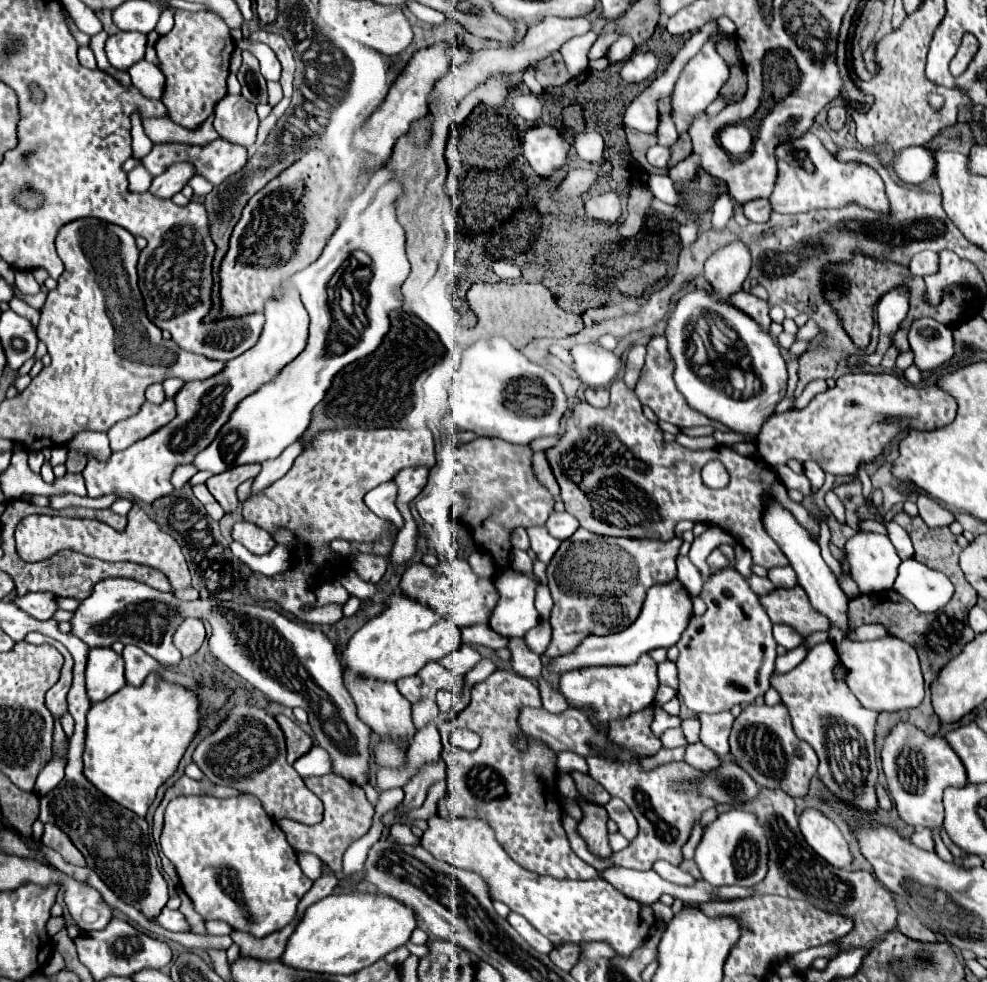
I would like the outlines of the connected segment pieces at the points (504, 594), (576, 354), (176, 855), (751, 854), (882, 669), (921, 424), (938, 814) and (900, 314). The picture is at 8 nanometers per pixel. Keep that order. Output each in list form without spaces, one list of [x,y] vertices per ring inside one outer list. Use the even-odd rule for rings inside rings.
[[[504,570],[494,578],[494,586],[500,592],[500,602],[490,618],[492,630],[504,638],[522,638],[540,620],[534,608],[536,582],[512,570]]]
[[[596,344],[572,346],[570,356],[574,360],[574,372],[586,386],[608,386],[616,380],[622,360]]]
[[[246,792],[224,800],[214,796],[174,798],[164,812],[160,846],[164,856],[176,866],[184,892],[204,920],[222,920],[234,930],[252,932],[254,936],[268,936],[288,926],[296,916],[298,902],[312,888],[312,880],[300,870],[296,852],[288,844],[278,822],[264,812],[260,800]]]
[[[734,808],[732,812],[724,812],[704,828],[702,842],[696,848],[696,864],[702,872],[702,878],[714,886],[732,886],[732,884],[756,886],[760,880],[764,880],[764,876],[768,872],[768,838],[766,838],[766,832],[752,812],[746,812],[740,808]]]
[[[886,636],[872,642],[856,642],[844,638],[838,644],[838,656],[848,670],[848,688],[866,708],[876,712],[896,712],[914,708],[922,702],[924,678],[920,672],[916,650],[908,642],[896,636]]]
[[[846,374],[836,386],[818,394],[804,410],[788,410],[768,418],[758,436],[760,458],[770,466],[786,464],[790,458],[802,464],[814,460],[824,472],[852,476],[858,464],[882,454],[884,446],[900,432],[936,430],[956,418],[956,402],[938,386],[914,388],[892,374]]]
[[[896,724],[892,732],[884,738],[882,750],[882,770],[888,780],[888,792],[894,800],[898,816],[912,826],[938,828],[944,820],[942,792],[948,786],[962,788],[968,778],[962,760],[950,748],[942,736],[930,736],[912,724]]]
[[[896,288],[880,298],[878,302],[878,328],[880,328],[880,342],[876,354],[868,356],[866,360],[870,366],[878,366],[886,350],[892,346],[890,336],[896,332],[898,324],[908,314],[908,292],[904,288]]]

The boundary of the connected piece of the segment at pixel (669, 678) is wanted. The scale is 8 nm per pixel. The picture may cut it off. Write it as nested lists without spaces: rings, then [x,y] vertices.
[[[666,660],[662,664],[658,664],[658,682],[678,688],[678,672],[676,672],[676,664]]]

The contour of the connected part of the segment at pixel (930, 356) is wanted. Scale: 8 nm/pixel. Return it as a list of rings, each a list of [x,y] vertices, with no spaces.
[[[932,318],[914,320],[908,332],[908,342],[914,352],[914,364],[920,370],[934,370],[954,356],[950,328]]]

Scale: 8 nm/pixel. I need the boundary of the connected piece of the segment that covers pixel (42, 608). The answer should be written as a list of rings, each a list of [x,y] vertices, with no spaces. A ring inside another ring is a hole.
[[[32,592],[22,598],[16,598],[14,604],[20,604],[22,610],[26,610],[30,616],[38,620],[48,620],[58,610],[58,600],[52,592]]]

